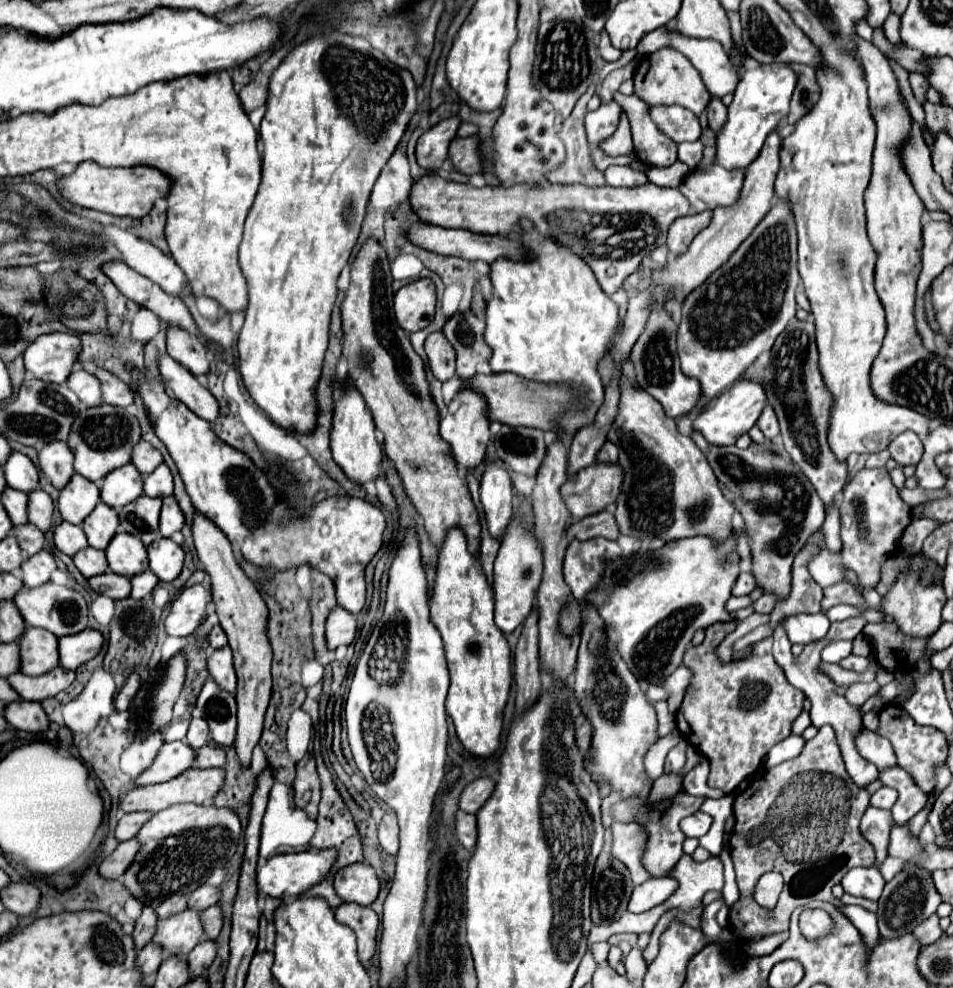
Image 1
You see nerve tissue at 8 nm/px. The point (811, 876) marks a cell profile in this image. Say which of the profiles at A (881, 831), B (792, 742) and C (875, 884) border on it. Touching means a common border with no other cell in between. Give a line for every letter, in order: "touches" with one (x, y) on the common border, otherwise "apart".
A: touches (863, 836)
B: touches (788, 759)
C: touches (853, 868)

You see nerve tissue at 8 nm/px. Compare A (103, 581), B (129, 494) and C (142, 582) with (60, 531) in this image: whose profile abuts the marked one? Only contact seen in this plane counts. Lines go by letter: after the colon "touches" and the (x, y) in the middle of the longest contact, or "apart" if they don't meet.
A: apart
B: apart
C: apart

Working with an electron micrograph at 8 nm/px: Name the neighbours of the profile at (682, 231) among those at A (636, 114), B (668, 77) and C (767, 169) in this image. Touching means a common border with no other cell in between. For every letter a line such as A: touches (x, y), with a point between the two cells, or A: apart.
A: apart
B: apart
C: touches (694, 237)

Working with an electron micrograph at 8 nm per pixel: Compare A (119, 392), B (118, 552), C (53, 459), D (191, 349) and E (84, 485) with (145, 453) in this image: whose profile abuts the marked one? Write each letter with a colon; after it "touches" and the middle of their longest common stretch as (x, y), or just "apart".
A: apart
B: apart
C: apart
D: apart
E: apart

